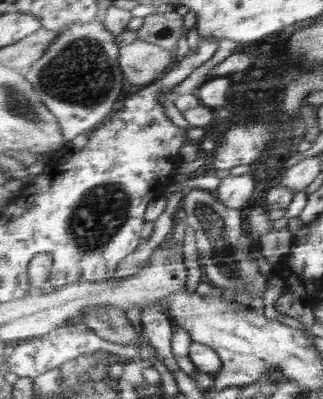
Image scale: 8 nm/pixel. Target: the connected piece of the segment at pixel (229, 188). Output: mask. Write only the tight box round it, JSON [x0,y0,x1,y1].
[217,172,255,209]

